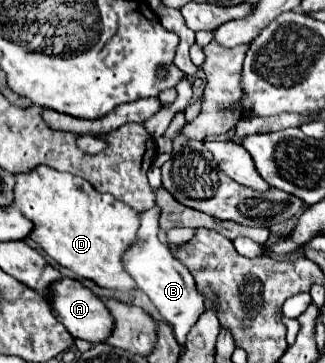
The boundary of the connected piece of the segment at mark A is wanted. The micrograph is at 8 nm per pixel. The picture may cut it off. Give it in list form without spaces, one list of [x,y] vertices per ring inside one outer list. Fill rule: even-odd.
[[[63,277],[63,279],[55,281],[51,285],[51,289],[47,291],[47,299],[49,299],[57,319],[65,325],[65,329],[73,337],[79,337],[79,339],[85,339],[91,343],[103,343],[105,337],[113,329],[113,319],[105,307],[105,303],[91,289],[87,289],[81,281],[75,281],[71,277]]]

